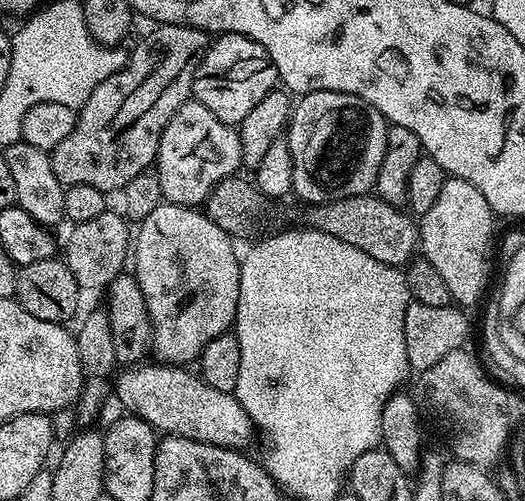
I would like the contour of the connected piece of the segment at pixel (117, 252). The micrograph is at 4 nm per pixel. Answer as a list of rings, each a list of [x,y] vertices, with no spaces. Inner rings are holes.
[[[106,211],[102,215],[98,215],[95,219],[86,219],[86,223],[78,223],[69,228],[68,242],[63,242],[62,245],[62,260],[70,267],[70,275],[74,275],[74,279],[79,283],[81,290],[88,291],[88,289],[100,289],[100,291],[107,290],[111,285],[112,280],[119,277],[121,273],[125,272],[127,263],[130,261],[130,246],[134,241],[134,233],[130,228],[128,230],[129,222],[125,220],[119,212]]]

